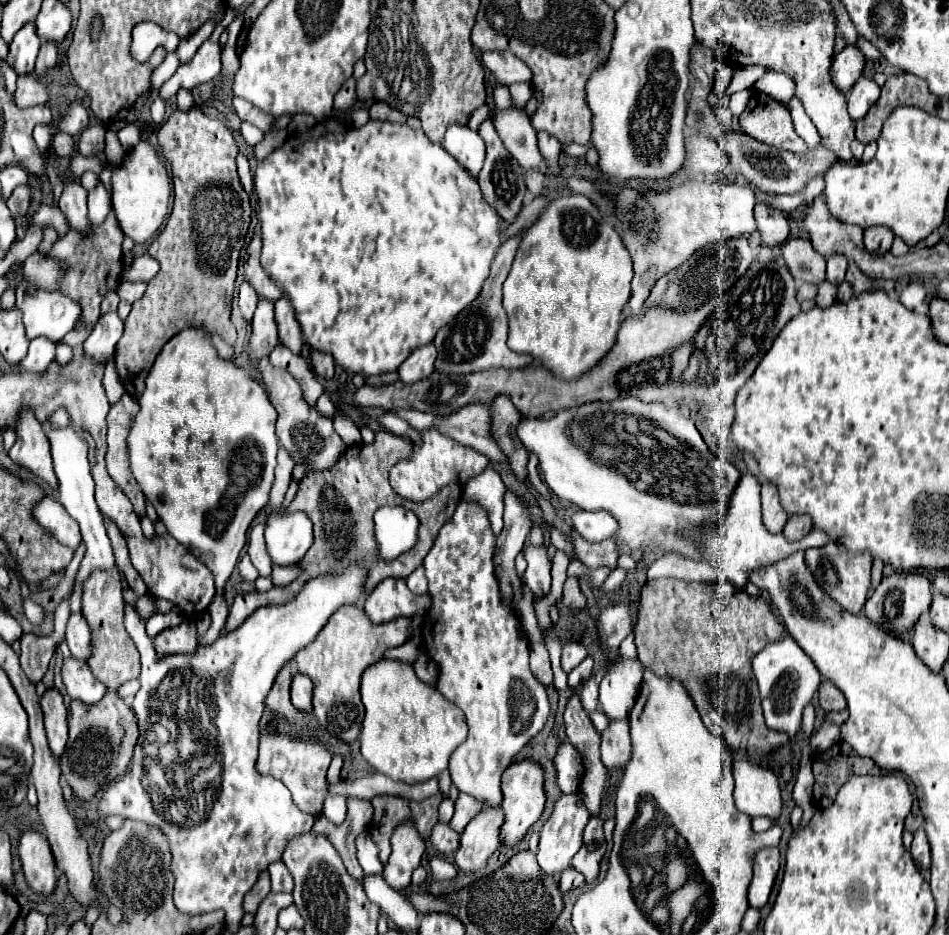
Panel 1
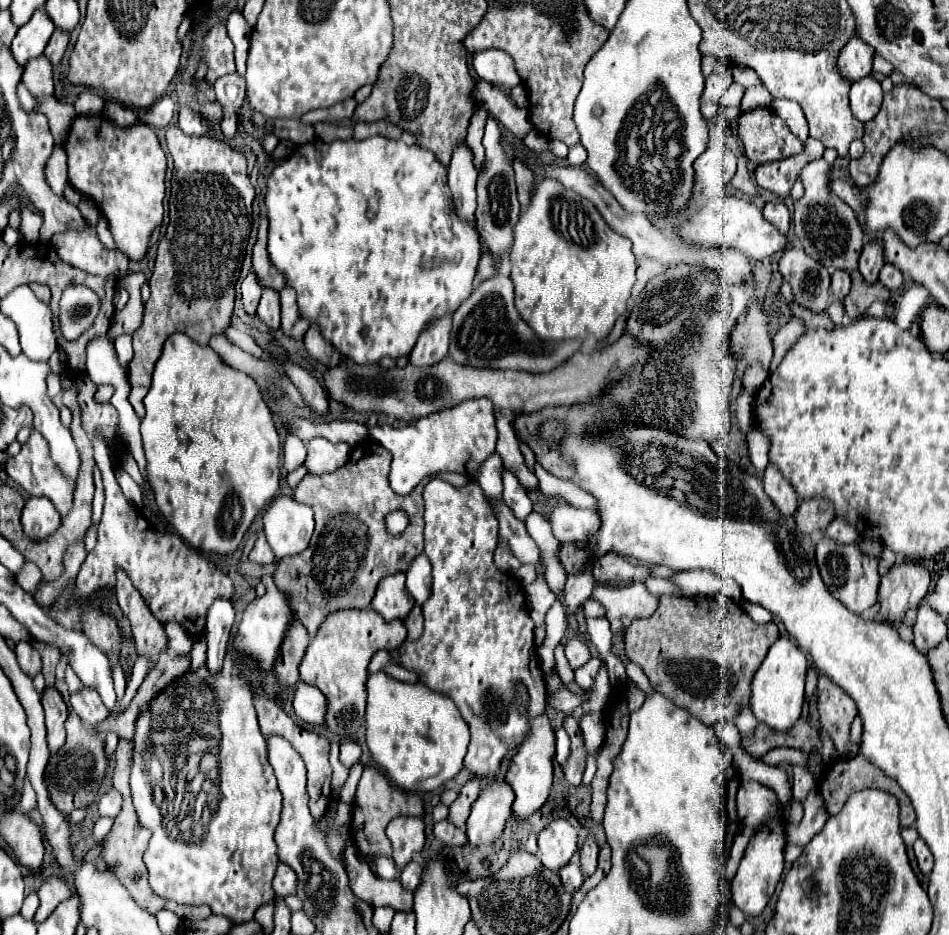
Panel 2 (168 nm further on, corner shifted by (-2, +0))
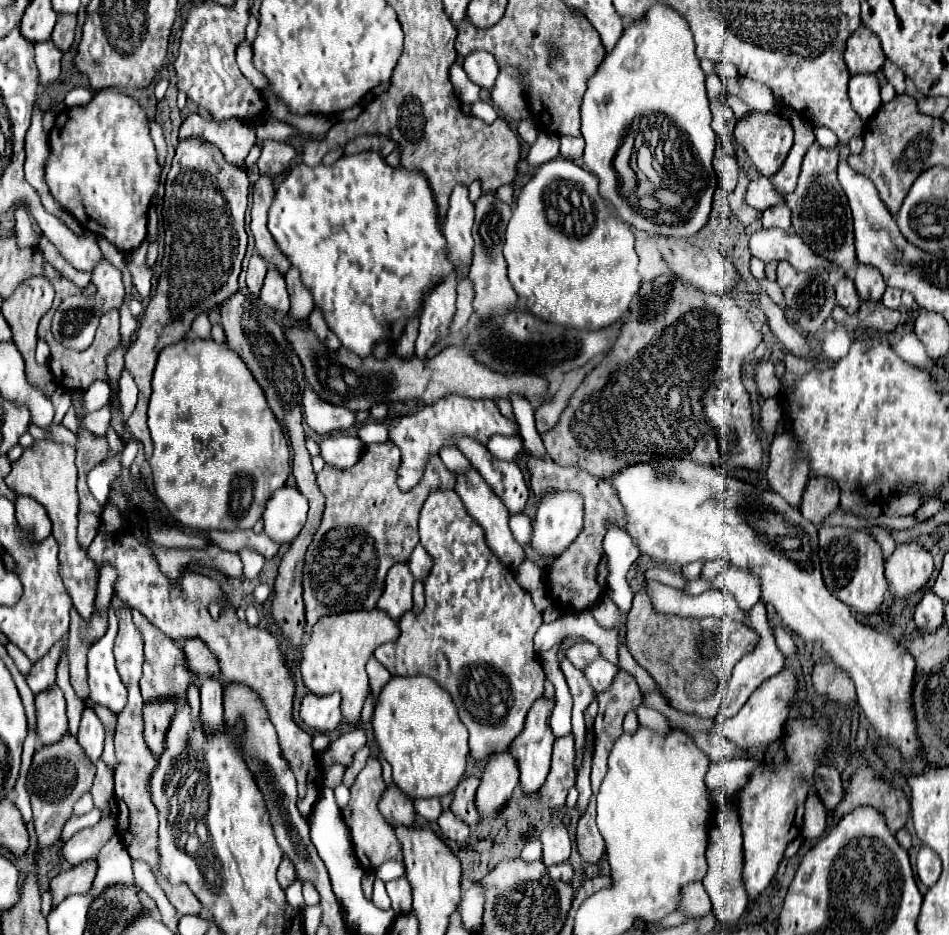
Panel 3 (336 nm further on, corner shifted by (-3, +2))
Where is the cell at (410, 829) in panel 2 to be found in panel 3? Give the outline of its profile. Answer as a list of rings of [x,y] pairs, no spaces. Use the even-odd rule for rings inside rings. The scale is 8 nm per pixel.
[[[389,786],[385,790],[385,796],[379,802],[379,810],[393,828],[413,826],[415,816],[417,816],[413,808],[413,800],[405,796],[401,790],[397,790],[395,786]]]

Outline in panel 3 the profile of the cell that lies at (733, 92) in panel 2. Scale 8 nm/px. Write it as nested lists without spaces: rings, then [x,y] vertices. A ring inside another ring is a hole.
[[[727,96],[727,104],[731,106],[731,110],[733,110],[733,114],[735,114],[735,118],[739,120],[739,116],[743,116],[743,114],[749,114],[751,110],[747,110],[747,104],[743,104],[737,96]]]

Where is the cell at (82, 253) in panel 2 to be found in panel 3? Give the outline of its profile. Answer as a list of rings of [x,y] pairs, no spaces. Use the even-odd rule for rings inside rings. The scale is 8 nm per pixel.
[[[101,258],[95,268],[93,268],[93,278],[91,282],[97,286],[97,294],[95,300],[99,306],[103,306],[103,310],[111,310],[111,308],[119,308],[125,296],[125,288],[123,288],[123,274],[119,268],[115,268],[107,258]]]

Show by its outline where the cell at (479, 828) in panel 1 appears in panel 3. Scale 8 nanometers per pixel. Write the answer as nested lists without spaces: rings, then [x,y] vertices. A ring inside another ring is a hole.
[[[509,752],[493,754],[485,766],[475,796],[475,808],[481,818],[493,818],[511,798],[519,784],[519,768]]]

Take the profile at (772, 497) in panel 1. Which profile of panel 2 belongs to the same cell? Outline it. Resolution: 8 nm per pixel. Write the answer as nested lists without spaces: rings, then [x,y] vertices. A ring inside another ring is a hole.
[[[768,464],[764,472],[764,490],[784,516],[792,516],[796,512],[798,508],[796,490],[792,490],[792,484],[772,464]]]

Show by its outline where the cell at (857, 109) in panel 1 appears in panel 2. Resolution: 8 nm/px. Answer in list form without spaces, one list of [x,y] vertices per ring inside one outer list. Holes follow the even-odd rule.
[[[868,76],[864,80],[852,82],[850,108],[852,108],[854,118],[858,118],[864,124],[870,122],[878,114],[880,104],[882,104],[882,88],[878,80]]]

